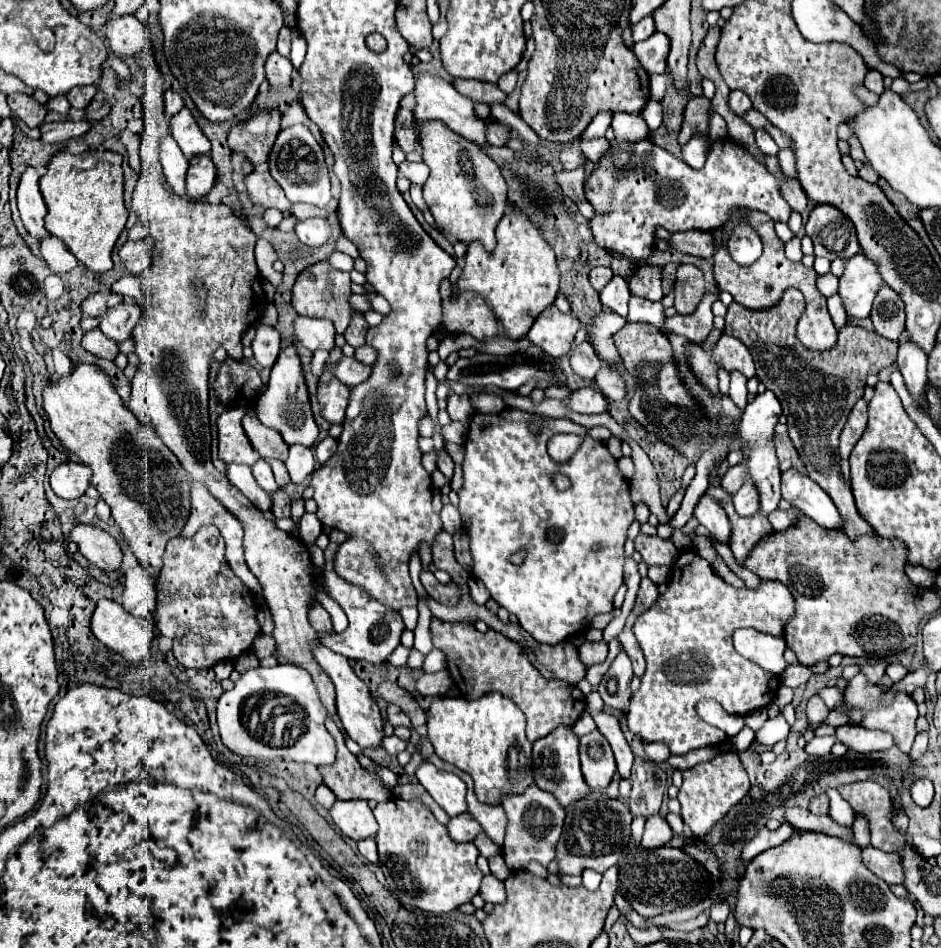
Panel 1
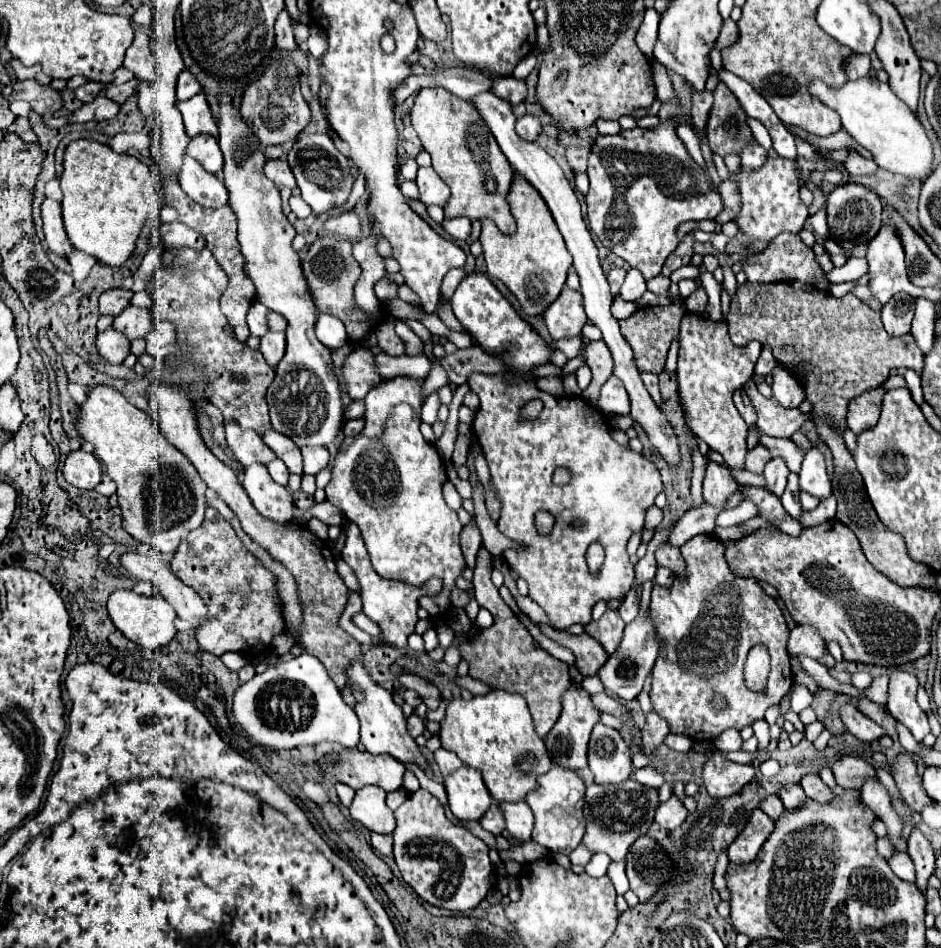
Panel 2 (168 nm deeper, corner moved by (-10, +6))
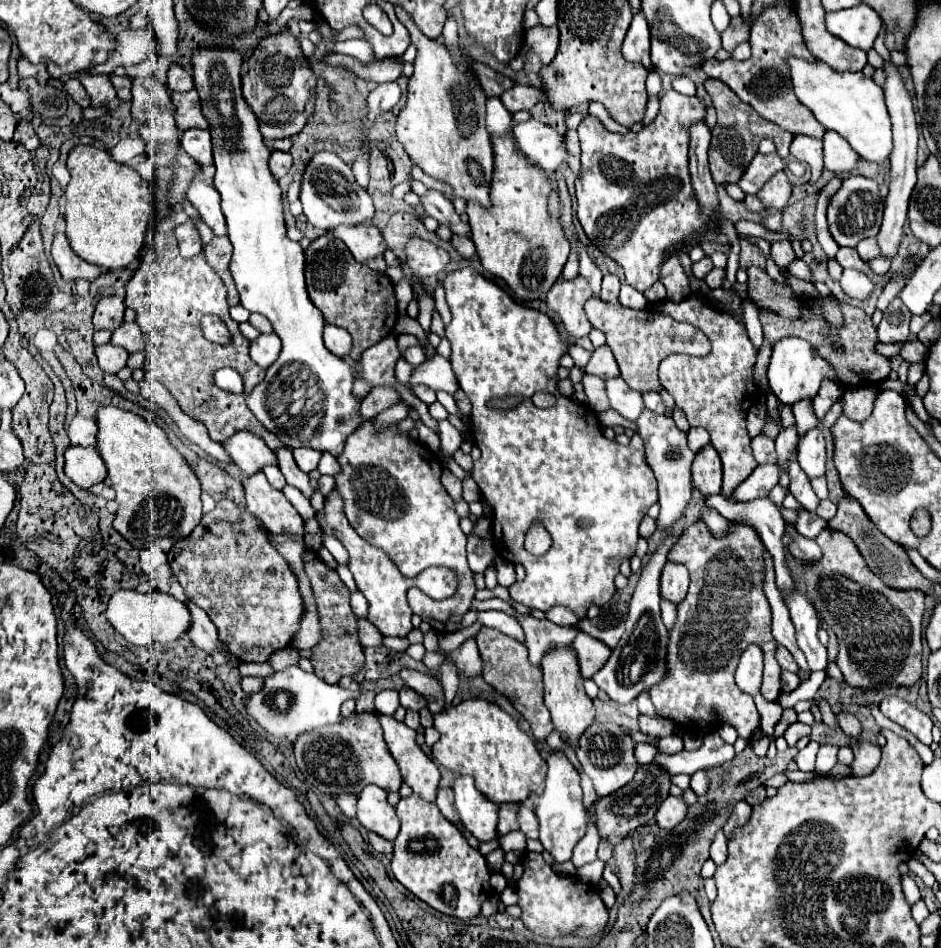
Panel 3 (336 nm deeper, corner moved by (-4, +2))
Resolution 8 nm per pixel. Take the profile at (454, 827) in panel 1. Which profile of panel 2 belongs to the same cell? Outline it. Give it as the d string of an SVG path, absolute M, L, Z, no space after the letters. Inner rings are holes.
M493 802L493 804L491 804L491 808L487 810L487 814L481 818L481 826L483 826L487 832L495 834L495 836L499 836L499 834L505 830L503 810L499 808L499 802Z

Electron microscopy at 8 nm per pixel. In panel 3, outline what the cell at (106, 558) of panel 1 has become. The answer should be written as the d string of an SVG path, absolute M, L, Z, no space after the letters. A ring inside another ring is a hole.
M185 600L185 606L189 608L189 614L191 614L191 624L189 624L189 630L187 630L189 640L191 640L197 648L201 648L201 650L205 650L205 652L209 652L209 654L221 652L221 654L229 656L229 654L225 652L225 648L219 646L221 642L219 642L219 638L217 638L215 624L209 620L207 612L201 610L199 606L195 606L195 604L189 602L189 600Z

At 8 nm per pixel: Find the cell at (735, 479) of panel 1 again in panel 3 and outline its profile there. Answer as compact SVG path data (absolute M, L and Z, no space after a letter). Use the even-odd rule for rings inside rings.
M759 434L757 438L753 438L751 442L751 450L753 450L753 458L757 464L773 464L773 458L775 456L775 446L773 446L773 440Z

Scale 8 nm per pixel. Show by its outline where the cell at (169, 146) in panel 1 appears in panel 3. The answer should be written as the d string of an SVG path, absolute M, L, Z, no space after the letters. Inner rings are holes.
M197 172L193 176L193 180L189 180L187 200L195 206L195 210L203 218L203 222L213 230L213 234L217 234L217 236L227 234L225 218L223 218L221 208L219 208L219 194L213 186L205 184L201 172Z

